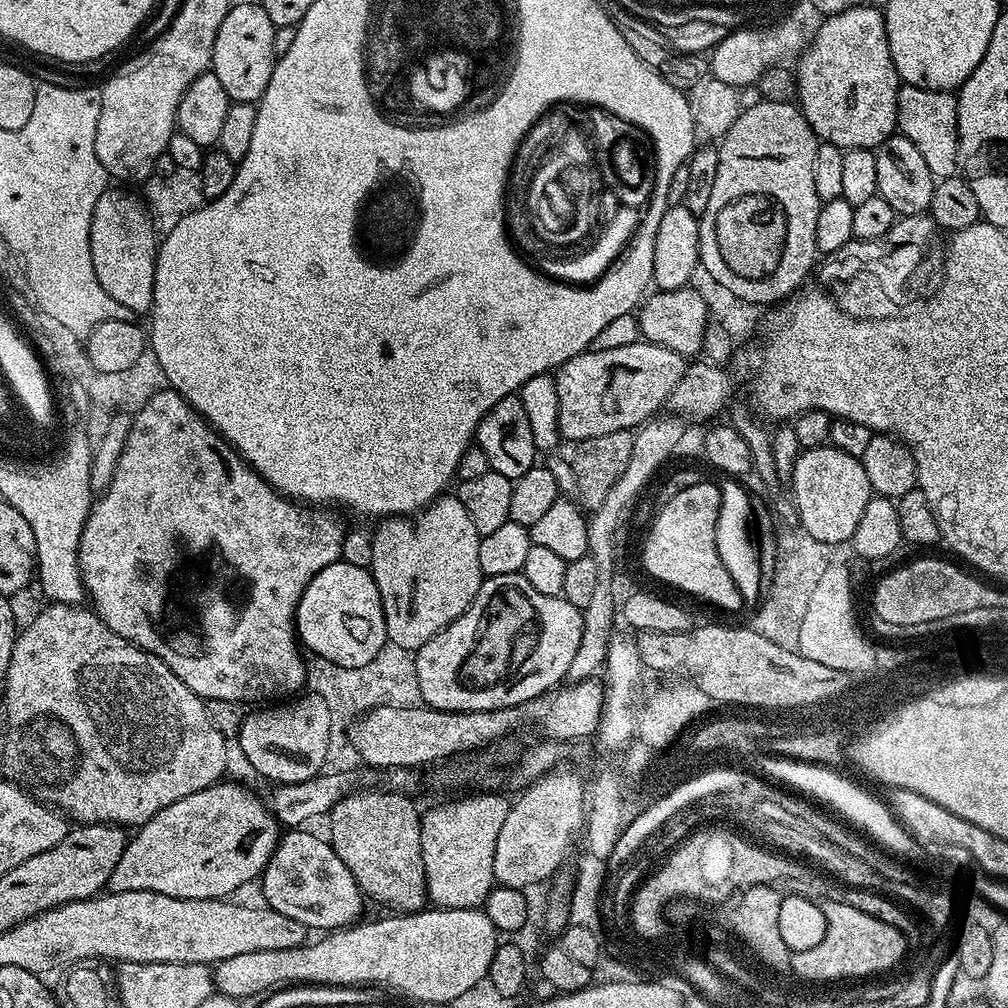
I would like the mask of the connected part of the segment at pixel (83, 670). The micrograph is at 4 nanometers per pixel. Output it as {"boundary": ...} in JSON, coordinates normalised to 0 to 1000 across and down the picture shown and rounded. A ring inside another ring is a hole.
{"boundary":[[[53,598],[41,602],[38,613],[34,613],[28,619],[23,620],[16,628],[14,645],[10,649],[10,665],[2,677],[2,683],[4,683],[4,714],[8,717],[8,759],[5,760],[3,769],[11,774],[12,777],[19,778],[32,793],[38,794],[41,798],[49,799],[63,806],[68,814],[74,815],[76,818],[118,817],[120,819],[128,819],[127,817],[131,817],[130,819],[138,819],[143,817],[146,813],[151,813],[153,808],[157,808],[157,804],[161,804],[165,800],[177,796],[177,792],[185,792],[185,788],[192,788],[196,784],[207,782],[209,778],[215,777],[215,775],[221,771],[218,769],[226,762],[227,735],[216,724],[212,724],[212,716],[208,716],[207,699],[199,694],[197,690],[194,690],[185,681],[185,677],[181,677],[181,673],[177,673],[177,669],[173,669],[173,665],[169,665],[169,661],[165,661],[165,657],[158,655],[152,647],[143,647],[135,639],[131,639],[125,633],[113,629],[113,625],[106,623],[102,615],[95,610],[94,606],[88,605],[86,602]]]}

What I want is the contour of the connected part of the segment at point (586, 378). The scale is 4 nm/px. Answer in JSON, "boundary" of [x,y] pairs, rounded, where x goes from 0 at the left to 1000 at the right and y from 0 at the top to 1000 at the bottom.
{"boundary":[[[632,339],[607,347],[584,347],[575,349],[561,361],[551,366],[554,387],[554,423],[561,438],[574,438],[581,435],[593,435],[593,431],[609,431],[609,427],[634,426],[652,412],[656,404],[662,402],[663,393],[678,374],[681,364],[680,354],[642,339]]]}

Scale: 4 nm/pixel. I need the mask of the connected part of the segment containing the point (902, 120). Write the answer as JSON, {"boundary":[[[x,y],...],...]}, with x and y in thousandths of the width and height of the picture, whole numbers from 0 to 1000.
{"boundary":[[[894,82],[891,93],[889,125],[892,134],[903,137],[915,152],[923,173],[930,179],[938,179],[949,174],[952,165],[950,153],[950,105],[944,91],[932,91],[922,87],[912,87],[906,83]]]}

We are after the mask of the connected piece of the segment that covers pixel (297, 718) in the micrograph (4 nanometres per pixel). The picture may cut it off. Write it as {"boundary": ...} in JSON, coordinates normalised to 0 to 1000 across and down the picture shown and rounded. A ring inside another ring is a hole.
{"boundary":[[[306,687],[291,691],[289,696],[270,698],[247,706],[250,707],[239,713],[234,736],[258,769],[272,778],[292,778],[317,767],[327,734],[327,709],[319,690]]]}

